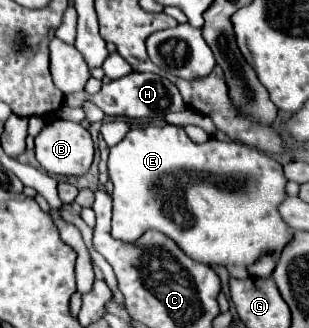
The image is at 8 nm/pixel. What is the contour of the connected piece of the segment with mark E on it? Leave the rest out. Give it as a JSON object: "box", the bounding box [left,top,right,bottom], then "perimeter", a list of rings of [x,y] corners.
{"box":[109,124,293,266],"perimeter":[[[165,124],[165,126],[145,126],[145,128],[131,128],[127,132],[127,136],[117,144],[117,146],[111,146],[109,148],[109,178],[115,186],[113,190],[113,238],[117,240],[123,240],[123,242],[135,242],[143,232],[147,230],[159,230],[163,232],[165,236],[169,236],[189,258],[197,260],[197,262],[203,262],[207,266],[213,266],[213,264],[221,264],[221,266],[227,266],[227,264],[241,264],[241,266],[249,266],[253,264],[261,254],[281,254],[281,250],[285,248],[285,244],[293,238],[293,234],[289,232],[287,224],[283,222],[283,218],[279,216],[277,212],[277,206],[287,198],[285,194],[285,184],[287,184],[287,178],[283,174],[283,166],[267,156],[265,152],[257,150],[257,148],[251,148],[251,146],[245,146],[245,144],[239,144],[239,142],[221,142],[217,138],[209,138],[207,142],[203,144],[195,144],[181,126],[171,126],[171,124]]]}

